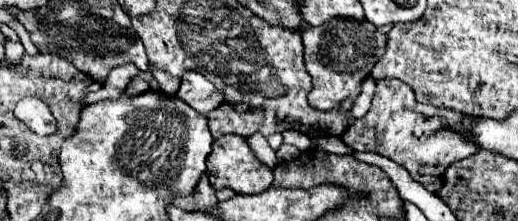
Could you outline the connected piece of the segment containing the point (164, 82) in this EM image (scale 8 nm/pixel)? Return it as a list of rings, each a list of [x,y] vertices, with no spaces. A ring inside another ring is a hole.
[[[148,67],[148,71],[154,75],[154,79],[160,83],[160,89],[166,93],[166,95],[170,95],[170,97],[174,97],[176,95],[176,91],[178,91],[178,77],[172,77],[170,73],[166,73],[166,71],[158,71],[156,67]]]

